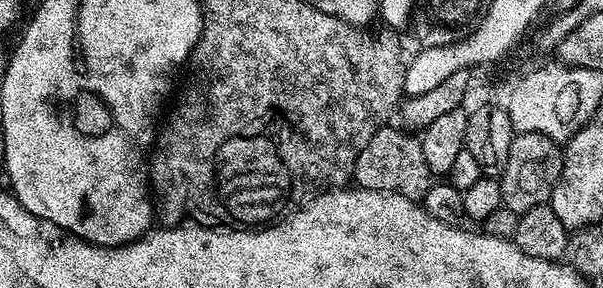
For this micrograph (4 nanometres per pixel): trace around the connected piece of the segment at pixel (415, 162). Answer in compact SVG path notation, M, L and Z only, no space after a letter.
M400 126L377 129L371 142L367 142L363 150L359 150L359 158L353 167L353 180L358 188L399 194L414 202L424 201L431 183L431 173L427 166L427 158L423 158L420 139Z

